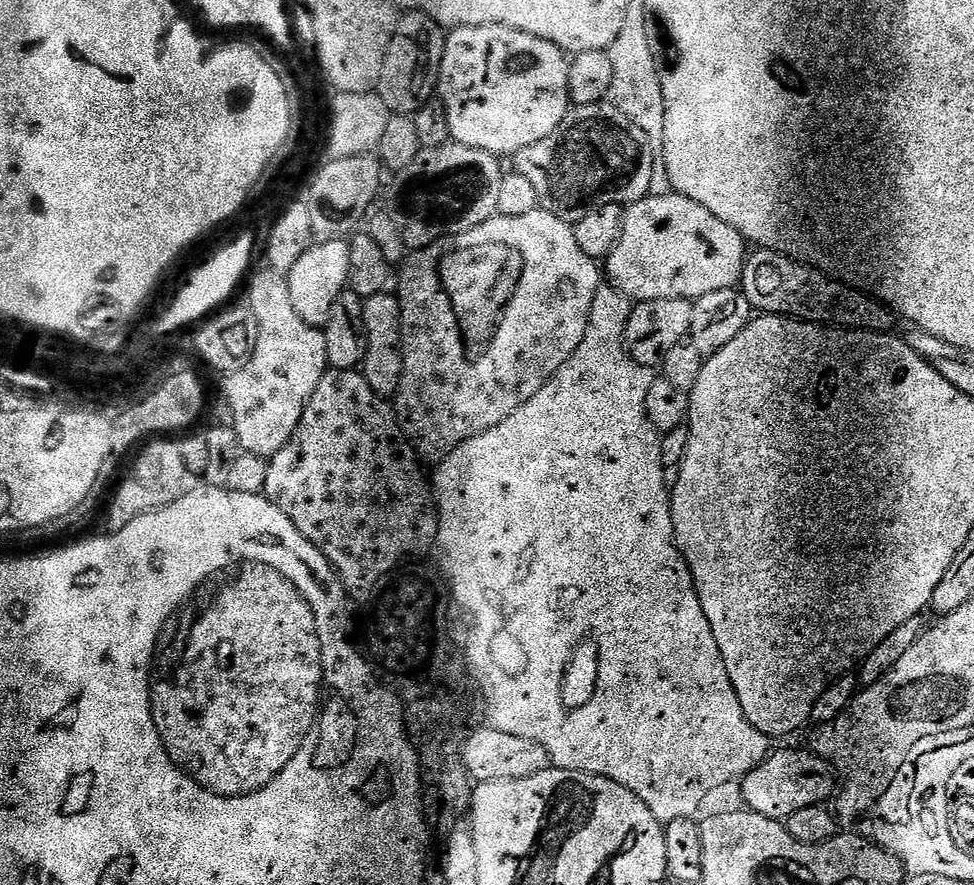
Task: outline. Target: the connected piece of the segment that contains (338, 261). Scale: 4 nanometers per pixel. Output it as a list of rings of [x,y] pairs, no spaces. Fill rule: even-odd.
[[[324,238],[313,243],[312,247],[306,250],[306,254],[302,254],[302,258],[298,258],[298,262],[294,262],[294,266],[287,269],[286,272],[288,285],[290,286],[290,302],[294,302],[294,310],[298,310],[298,318],[302,318],[302,322],[306,322],[310,326],[323,329],[332,316],[334,306],[343,297],[340,295],[343,294],[344,288],[346,292],[349,287],[351,271],[352,249],[347,239]]]

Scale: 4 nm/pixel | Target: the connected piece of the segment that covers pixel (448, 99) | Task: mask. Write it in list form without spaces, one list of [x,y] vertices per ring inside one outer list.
[[[487,24],[486,26],[470,26],[469,28],[453,28],[447,33],[448,41],[444,44],[444,57],[440,60],[440,96],[439,99],[446,110],[446,118],[451,122],[450,134],[457,141],[466,146],[477,148],[483,152],[491,152],[497,158],[512,156],[515,152],[527,153],[530,146],[542,142],[554,130],[558,130],[570,116],[570,97],[568,95],[568,65],[569,57],[554,42],[546,42],[546,38],[538,38],[534,34],[526,34],[517,28],[502,26],[501,24]]]

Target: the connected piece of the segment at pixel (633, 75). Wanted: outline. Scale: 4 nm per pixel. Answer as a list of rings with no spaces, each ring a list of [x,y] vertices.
[[[633,3],[632,7],[626,9],[622,30],[611,48],[607,49],[607,54],[610,58],[610,66],[614,66],[614,82],[610,82],[608,100],[635,128],[642,130],[642,134],[646,134],[648,149],[652,152],[652,173],[648,195],[669,195],[672,192],[672,183],[666,174],[664,157],[666,106],[662,94],[663,82],[658,78],[654,40],[650,35],[650,27],[646,24],[643,3]]]

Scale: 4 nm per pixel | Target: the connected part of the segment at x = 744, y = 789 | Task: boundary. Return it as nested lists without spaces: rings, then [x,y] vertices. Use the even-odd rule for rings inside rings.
[[[784,748],[781,752],[773,751],[758,767],[747,772],[739,781],[738,787],[744,795],[743,807],[749,812],[757,812],[771,820],[787,821],[788,817],[798,814],[798,810],[806,810],[815,804],[823,805],[828,802],[824,800],[833,799],[838,788],[838,780],[837,777],[836,780],[832,777],[832,772],[834,773],[833,765],[817,755],[815,751],[803,752],[800,748]]]

